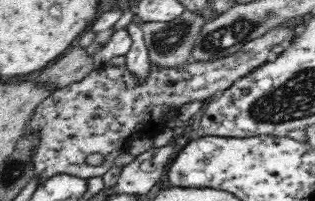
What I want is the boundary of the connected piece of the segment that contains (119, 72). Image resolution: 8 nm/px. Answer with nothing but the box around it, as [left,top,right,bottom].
[26,19,298,183]

